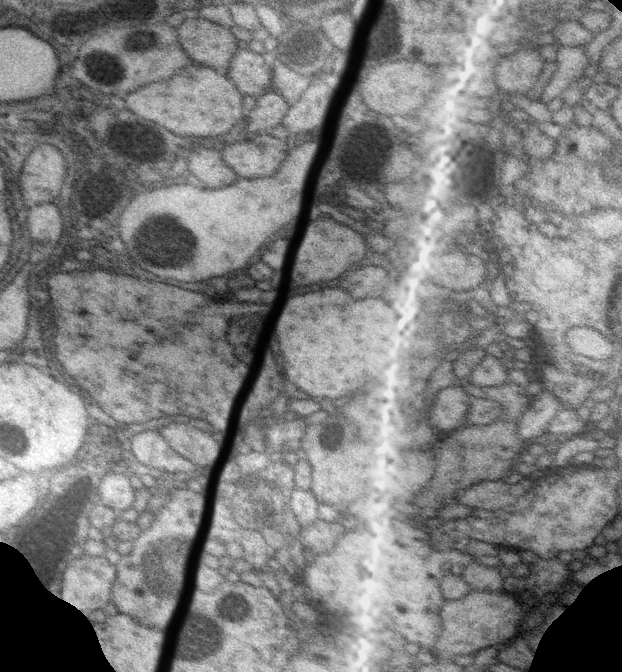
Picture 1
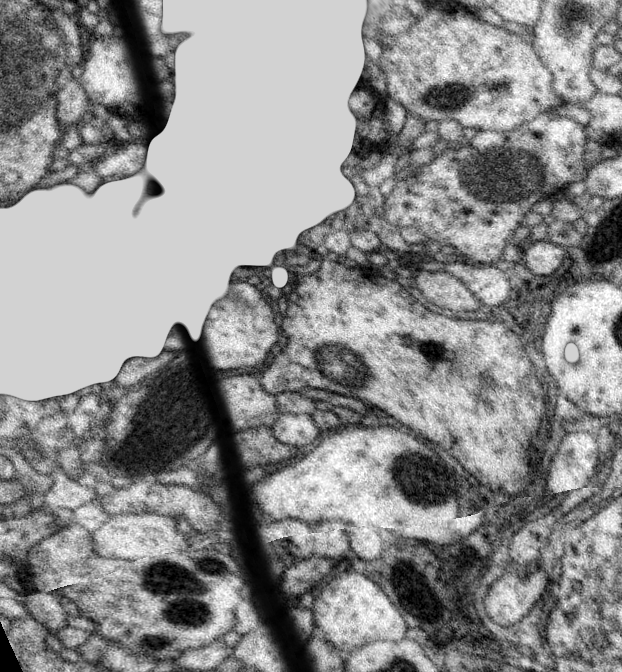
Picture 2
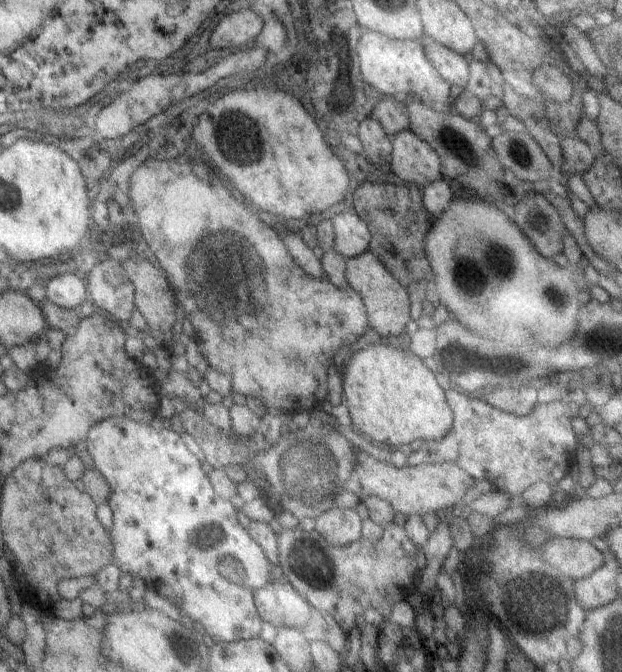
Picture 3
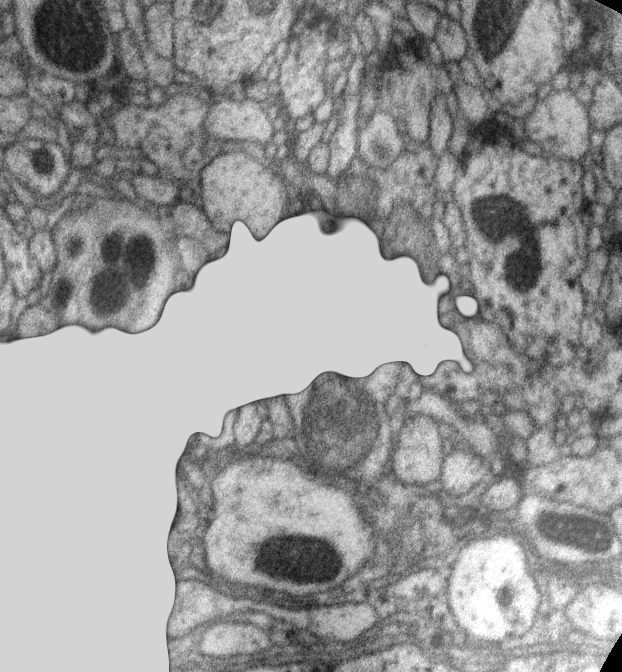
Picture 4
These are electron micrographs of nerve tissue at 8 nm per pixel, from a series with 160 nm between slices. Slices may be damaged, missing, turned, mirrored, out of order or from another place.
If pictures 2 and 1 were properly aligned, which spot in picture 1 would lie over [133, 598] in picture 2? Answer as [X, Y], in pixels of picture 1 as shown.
[410, 3]

